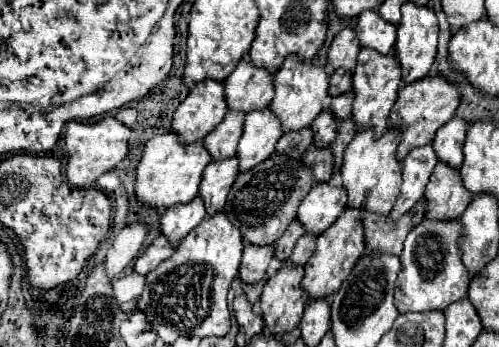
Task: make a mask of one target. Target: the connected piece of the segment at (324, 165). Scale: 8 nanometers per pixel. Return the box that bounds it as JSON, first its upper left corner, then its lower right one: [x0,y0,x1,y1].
[303,144,335,182]

